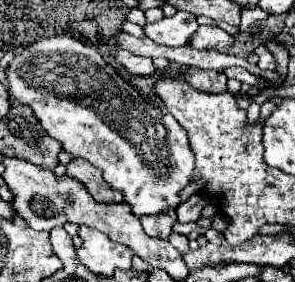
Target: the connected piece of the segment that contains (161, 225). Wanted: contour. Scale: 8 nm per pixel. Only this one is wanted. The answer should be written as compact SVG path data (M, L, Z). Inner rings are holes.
M173 208L167 212L159 212L157 216L141 216L143 230L153 238L167 238L171 234L171 226L175 220L177 214Z

